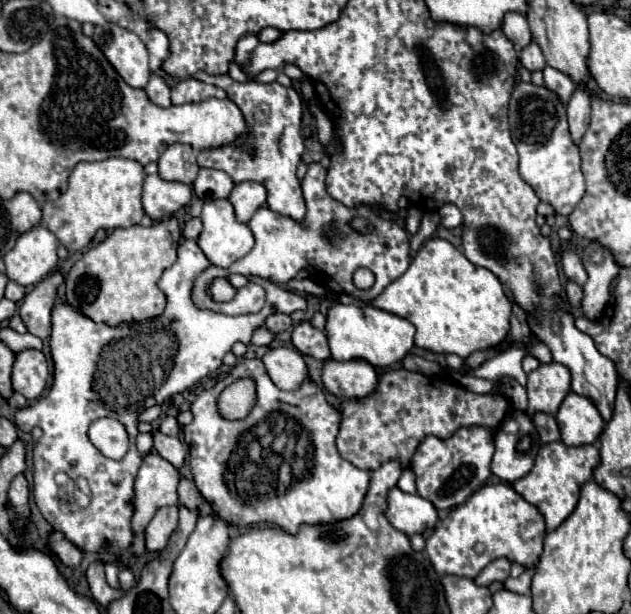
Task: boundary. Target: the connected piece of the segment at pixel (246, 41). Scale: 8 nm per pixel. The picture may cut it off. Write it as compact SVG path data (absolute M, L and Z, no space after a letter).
M247 33L245 37L239 39L239 43L236 45L234 58L239 66L244 66L249 63L249 53L257 47L257 43L259 43L259 39L257 39L255 33Z

